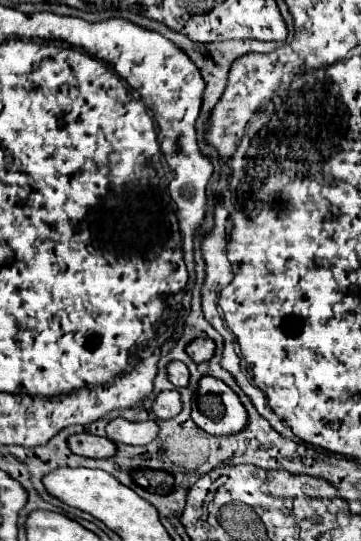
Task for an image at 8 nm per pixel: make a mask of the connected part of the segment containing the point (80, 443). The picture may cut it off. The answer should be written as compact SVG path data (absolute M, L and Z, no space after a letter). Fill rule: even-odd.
M77 433L77 435L71 435L67 439L69 443L69 449L75 453L75 455L81 455L81 457L93 457L93 459L107 459L107 457L113 457L115 455L115 443L105 439L105 437L97 437L97 435L91 435L91 433Z

